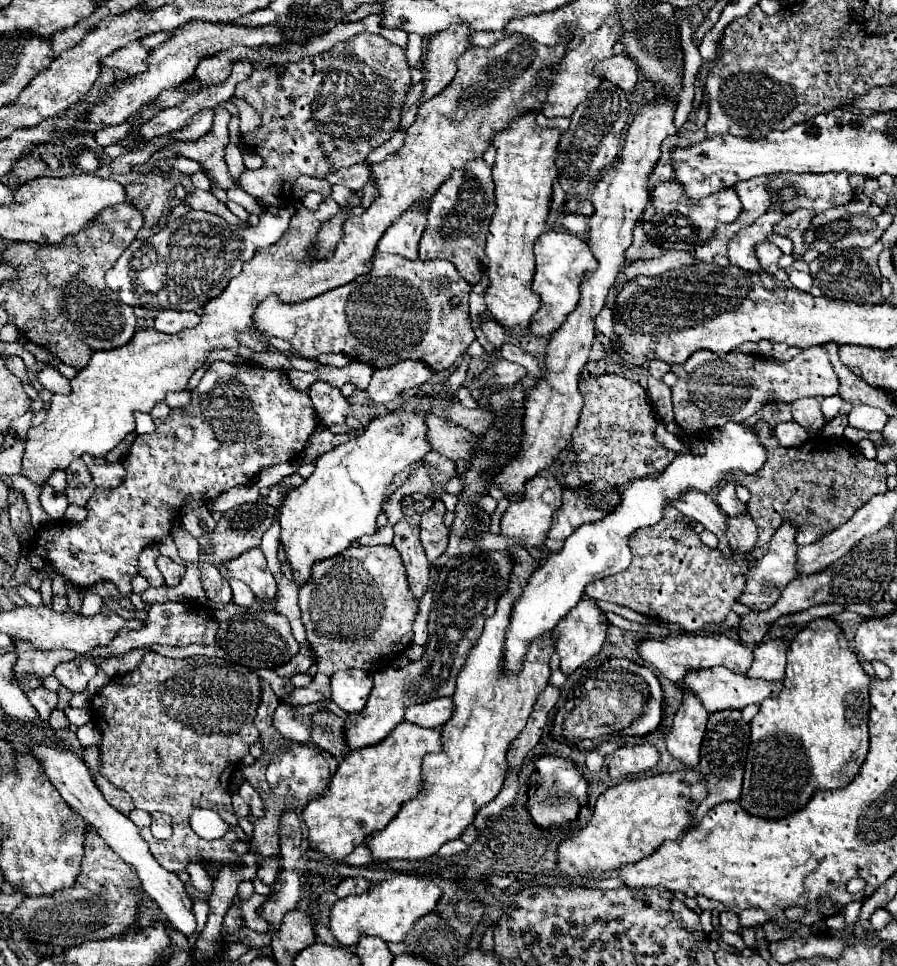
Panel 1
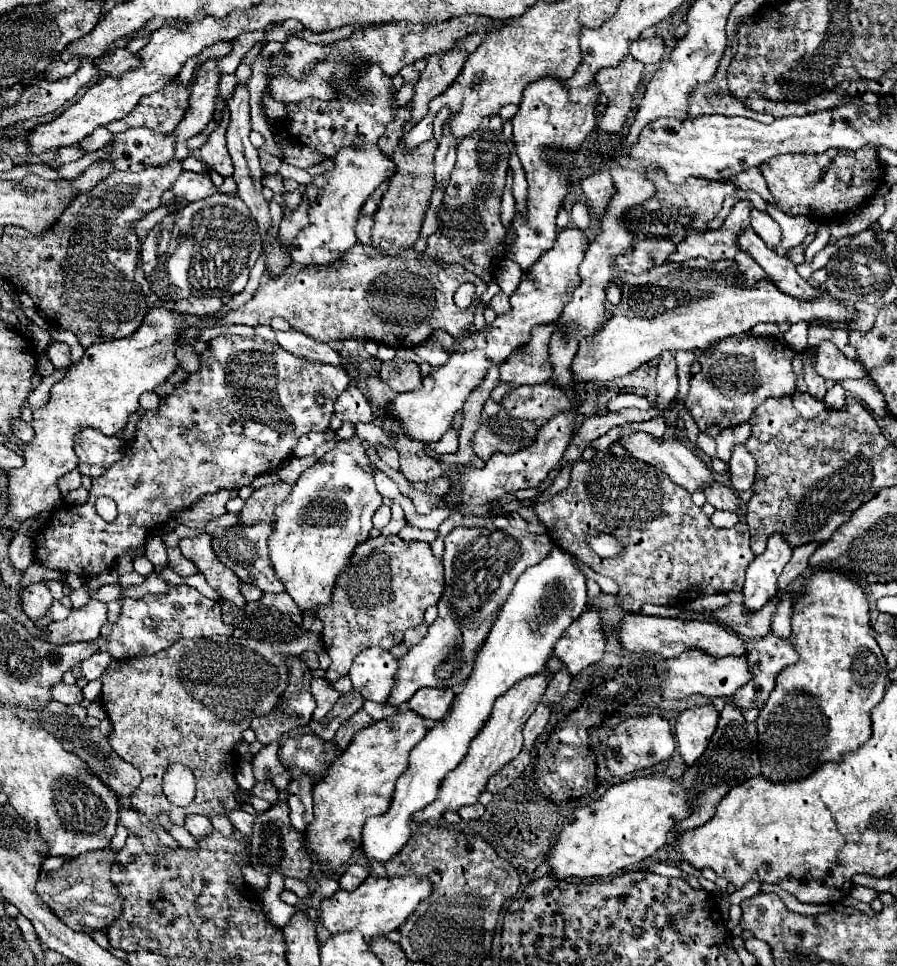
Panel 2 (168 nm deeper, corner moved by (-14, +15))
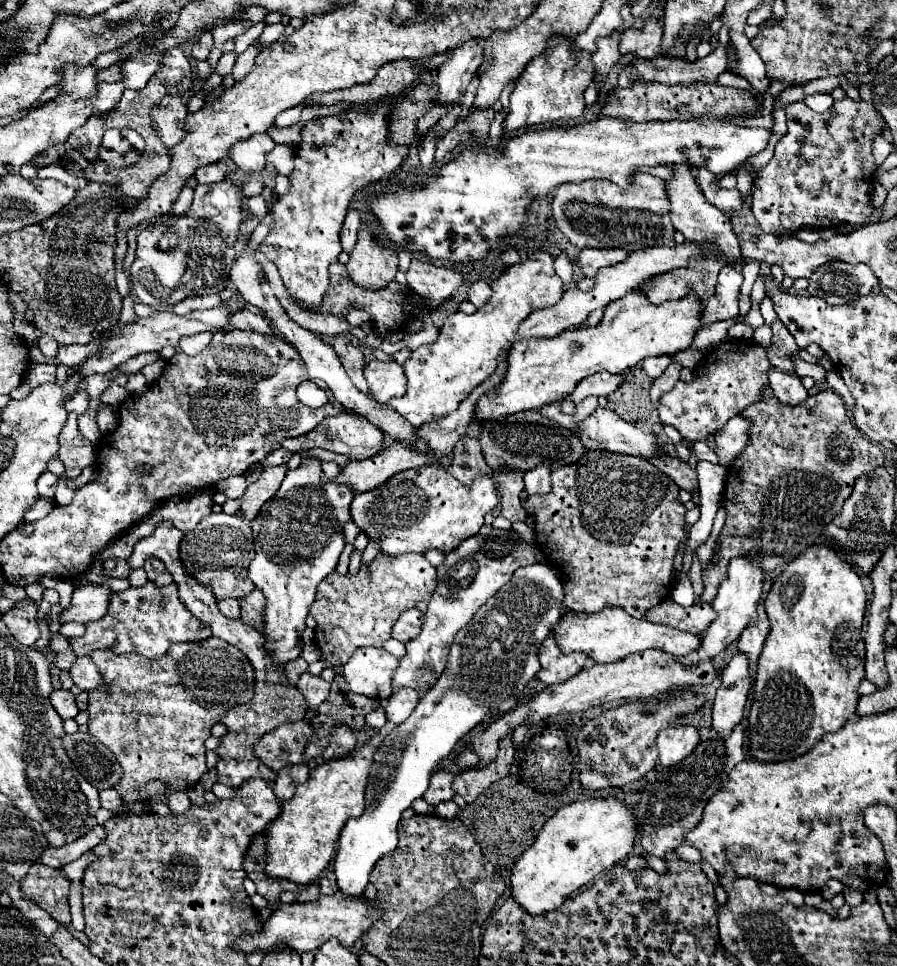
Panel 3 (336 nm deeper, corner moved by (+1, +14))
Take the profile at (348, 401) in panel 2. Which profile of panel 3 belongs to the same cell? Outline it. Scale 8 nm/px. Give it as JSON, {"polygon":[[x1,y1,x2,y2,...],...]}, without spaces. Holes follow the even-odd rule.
{"polygon":[[342,410,334,416,324,418,324,422,320,422,320,426,316,426,316,430,312,430,310,434,304,434,304,438,288,438,288,442,284,442,284,448,290,452,300,452,304,448,314,448,314,446,352,456,356,460,364,460,384,450,384,436,372,422,368,422,368,418,350,410]]}

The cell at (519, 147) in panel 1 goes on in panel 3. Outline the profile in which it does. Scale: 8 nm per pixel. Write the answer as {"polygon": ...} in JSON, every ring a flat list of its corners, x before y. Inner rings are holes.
{"polygon":[[552,38,552,42,548,42,548,50,540,58,534,58,528,64,528,70,524,70,524,74,516,80,514,92,510,94,510,112,504,118,504,130,514,132,524,126,554,122,560,118,580,118,586,108,584,90,592,84,592,78,594,78,594,70,592,70,590,56,588,54,572,54,570,40,564,42,564,38]]}

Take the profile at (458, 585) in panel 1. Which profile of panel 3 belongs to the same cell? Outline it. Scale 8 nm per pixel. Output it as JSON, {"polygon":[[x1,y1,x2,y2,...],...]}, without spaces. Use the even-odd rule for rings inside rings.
{"polygon":[[492,530,486,536,470,536,456,550,444,554,444,564,436,568,438,586,428,602,422,630,416,638,406,642,406,654,398,660,398,668,394,670,394,690,408,686,424,696,444,672,448,650,458,630,462,630,474,618,478,608,508,582,516,568,534,562,538,562,534,548,526,544,514,530]]}

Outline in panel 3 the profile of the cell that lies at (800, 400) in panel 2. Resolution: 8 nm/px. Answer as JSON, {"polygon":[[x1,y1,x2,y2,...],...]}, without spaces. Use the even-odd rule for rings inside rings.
{"polygon":[[772,368,768,378,770,378,770,388,772,388,774,396,782,404,786,404,786,406,800,406,800,404,804,404,808,400,808,390,802,386,798,376,784,374,784,372]]}

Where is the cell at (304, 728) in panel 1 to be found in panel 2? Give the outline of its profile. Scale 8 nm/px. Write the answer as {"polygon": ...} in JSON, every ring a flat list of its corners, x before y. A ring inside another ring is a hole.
{"polygon":[[313,679,311,681,311,693,317,701,317,709,313,711,313,719,323,719,339,699,339,693,333,689,333,685,325,679]]}

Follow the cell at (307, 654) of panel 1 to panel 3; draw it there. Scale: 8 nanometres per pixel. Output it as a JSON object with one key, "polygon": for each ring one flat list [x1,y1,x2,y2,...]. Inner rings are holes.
{"polygon":[[302,656,290,660,290,662,286,664,286,676,288,676,288,680,290,680,292,684,296,684,298,678,300,678,300,674,306,672,306,668,308,668,308,664,306,664,306,660,304,660]]}

